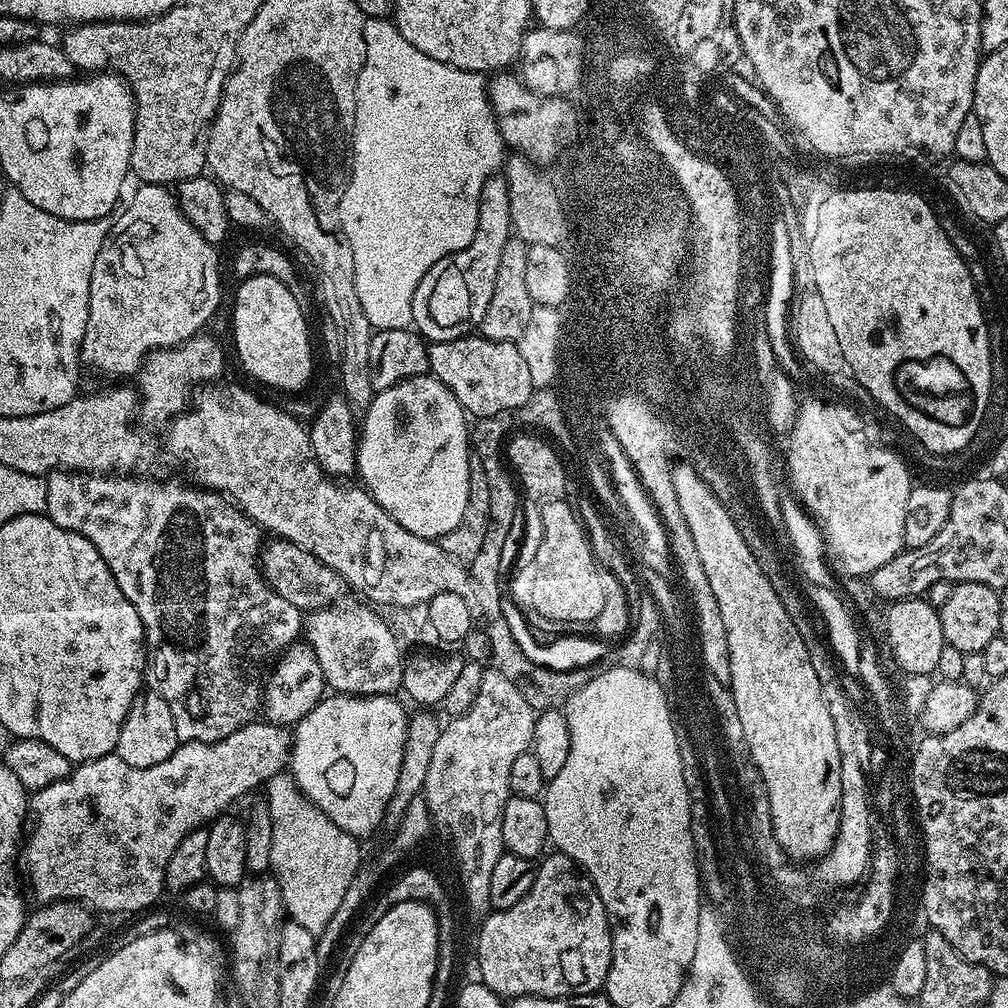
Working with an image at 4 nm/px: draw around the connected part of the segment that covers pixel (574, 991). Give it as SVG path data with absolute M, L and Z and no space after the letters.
M553 851L551 855L545 855L539 861L536 877L530 886L530 890L526 890L526 894L518 902L514 902L514 906L503 910L493 910L483 917L481 924L484 925L481 926L480 937L476 940L476 964L480 967L479 979L491 992L497 992L501 998L515 998L518 996L550 996L553 998L591 996L599 993L608 983L608 971L612 965L612 925L608 911L604 909L602 898L596 892L596 887L592 884L592 880L580 865L560 852Z

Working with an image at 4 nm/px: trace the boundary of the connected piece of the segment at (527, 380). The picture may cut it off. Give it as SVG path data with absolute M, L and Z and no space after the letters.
M473 334L452 340L449 344L433 343L428 354L428 367L435 379L441 380L446 388L460 397L461 409L476 418L499 417L500 412L515 413L534 391L532 368L520 347L519 343L511 340L487 340Z

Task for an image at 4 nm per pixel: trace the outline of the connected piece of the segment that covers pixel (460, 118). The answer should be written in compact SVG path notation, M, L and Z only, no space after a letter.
M365 19L364 37L366 38L366 62L358 74L356 87L356 125L352 131L350 149L350 175L348 184L340 199L340 228L344 237L350 242L350 250L354 254L354 272L358 299L365 311L366 318L373 329L406 328L412 320L412 299L424 280L424 275L435 269L441 262L447 261L453 254L462 251L474 238L478 230L480 217L480 199L488 180L497 171L499 164L506 160L506 145L500 136L500 125L496 123L496 115L492 113L492 102L488 98L488 84L479 72L467 72L461 68L450 66L446 62L438 62L430 58L430 54L422 54L418 46L410 46L406 38L397 30L391 19Z

